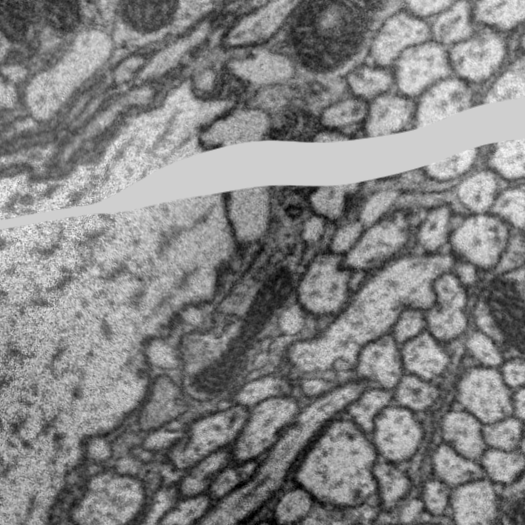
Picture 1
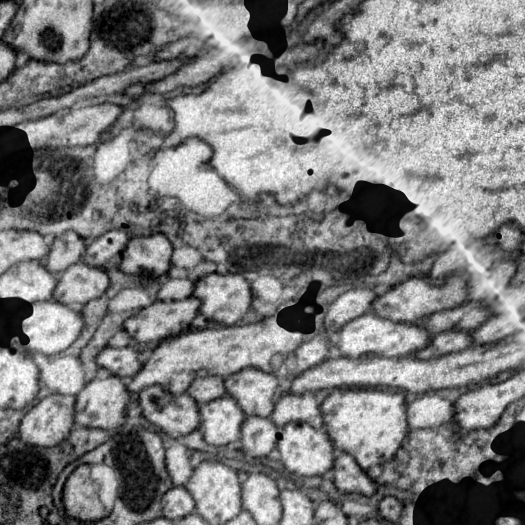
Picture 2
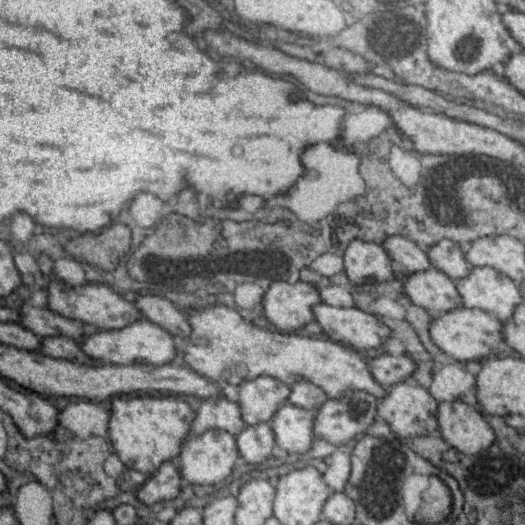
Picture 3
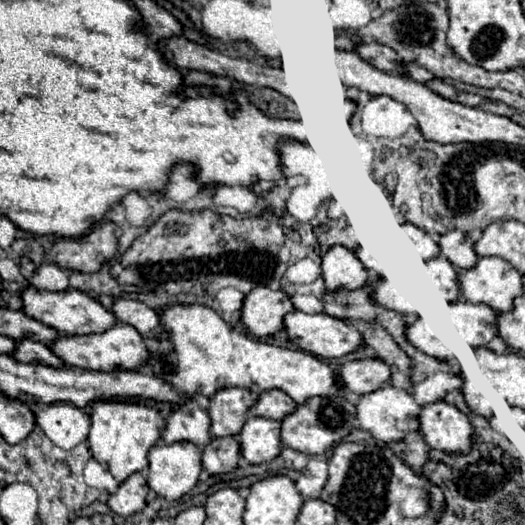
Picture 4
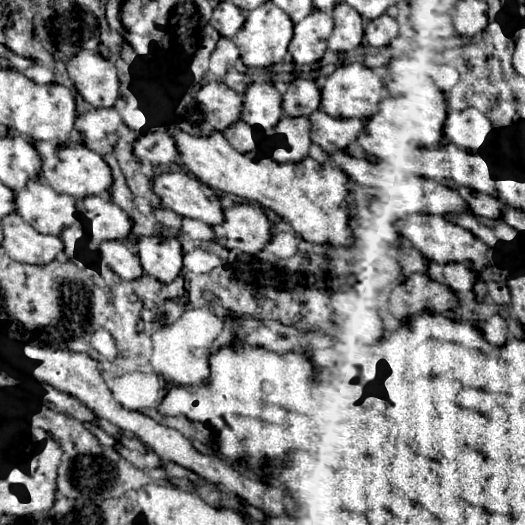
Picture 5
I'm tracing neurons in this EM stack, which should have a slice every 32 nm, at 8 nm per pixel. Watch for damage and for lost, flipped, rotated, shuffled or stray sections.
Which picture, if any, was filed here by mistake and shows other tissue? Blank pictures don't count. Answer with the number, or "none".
none

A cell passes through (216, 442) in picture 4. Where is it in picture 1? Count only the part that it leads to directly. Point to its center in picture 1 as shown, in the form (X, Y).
(412, 392)

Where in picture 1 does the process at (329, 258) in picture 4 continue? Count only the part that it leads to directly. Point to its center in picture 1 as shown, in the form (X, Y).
(332, 199)

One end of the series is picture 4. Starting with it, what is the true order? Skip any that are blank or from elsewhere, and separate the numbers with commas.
4, 5, 3, 2, 1

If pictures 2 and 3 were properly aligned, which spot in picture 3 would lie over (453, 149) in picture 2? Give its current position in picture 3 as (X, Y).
(78, 141)

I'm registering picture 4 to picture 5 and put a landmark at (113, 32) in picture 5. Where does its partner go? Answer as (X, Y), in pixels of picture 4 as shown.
(439, 480)

